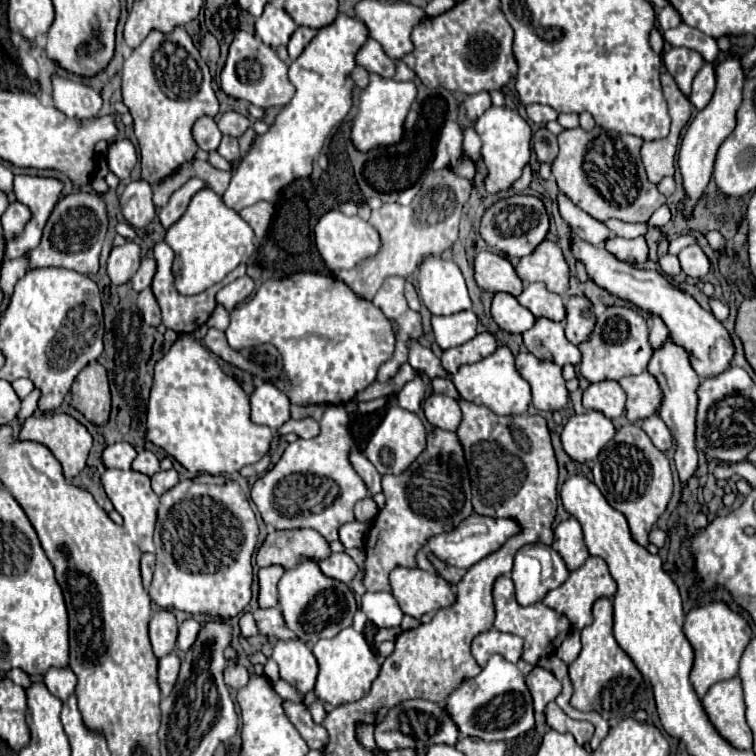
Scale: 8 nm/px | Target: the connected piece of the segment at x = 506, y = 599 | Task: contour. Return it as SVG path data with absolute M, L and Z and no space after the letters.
M499 576L495 580L493 586L493 598L495 598L495 610L497 610L497 618L493 628L501 630L501 632L511 632L517 634L525 640L525 648L523 648L523 660L529 664L537 664L537 660L541 656L549 656L555 654L555 650L561 646L561 642L565 640L571 624L563 614L557 614L555 610L551 610L549 606L545 606L543 602L535 602L531 606L519 606L515 600L515 592L513 592L513 580L509 576Z

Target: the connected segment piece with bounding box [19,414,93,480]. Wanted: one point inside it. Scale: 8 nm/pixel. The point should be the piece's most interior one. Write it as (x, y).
(69, 441)

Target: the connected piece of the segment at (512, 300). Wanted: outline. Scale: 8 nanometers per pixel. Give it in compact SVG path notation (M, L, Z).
M507 292L495 294L491 316L499 328L511 334L523 334L535 324L535 316L525 306L521 306L515 296L509 296Z

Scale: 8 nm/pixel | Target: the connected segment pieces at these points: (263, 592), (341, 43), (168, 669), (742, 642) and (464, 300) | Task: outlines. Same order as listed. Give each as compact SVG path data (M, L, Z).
M267 566L259 568L259 606L261 608L273 608L277 606L277 582L281 580L285 568L281 566Z
M339 14L329 26L321 28L317 36L307 44L303 54L289 66L289 80L295 86L293 100L281 110L269 132L255 138L255 148L247 152L237 172L231 178L229 188L223 194L223 202L233 210L243 210L255 202L277 202L279 192L297 178L311 174L313 160L317 158L327 134L333 126L341 124L353 106L353 78L351 72L357 66L355 54L367 42L367 26Z
M175 652L159 658L159 688L161 688L163 696L171 694L171 690L177 682L177 676L179 676L179 666L181 666L181 660L177 658Z
M711 602L709 606L695 606L687 618L685 618L685 636L693 646L695 660L693 660L693 670L691 670L691 684L697 692L697 696L705 696L705 692L723 680L735 678L739 670L739 660L751 642L751 628L745 618L739 614L731 612L731 608Z
M427 256L419 268L419 296L435 316L449 316L471 308L465 278L453 260Z

